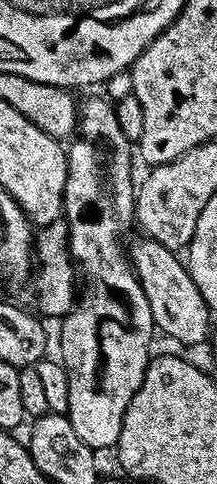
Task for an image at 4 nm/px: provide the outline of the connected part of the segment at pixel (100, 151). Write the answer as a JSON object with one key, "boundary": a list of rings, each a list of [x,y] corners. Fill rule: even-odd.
{"boundary":[[[105,96],[90,97],[78,106],[78,127],[76,136],[69,142],[66,149],[66,182],[64,183],[64,195],[62,196],[62,212],[66,223],[68,235],[70,236],[70,255],[74,258],[77,272],[80,274],[80,296],[75,300],[73,309],[61,318],[62,334],[58,337],[58,345],[62,348],[60,360],[68,375],[68,411],[66,416],[72,423],[72,428],[76,430],[76,435],[84,439],[84,443],[92,450],[101,449],[113,450],[120,439],[120,427],[124,423],[124,411],[128,411],[128,403],[132,403],[132,395],[140,387],[144,379],[146,366],[150,364],[152,350],[150,350],[150,340],[156,337],[156,326],[152,319],[152,307],[148,307],[148,295],[144,295],[144,287],[140,287],[138,276],[134,273],[134,267],[130,263],[127,246],[122,245],[122,236],[129,231],[130,225],[135,224],[134,198],[136,196],[136,177],[134,181],[134,161],[132,156],[132,143],[120,131],[120,123],[116,119],[114,105]]]}

